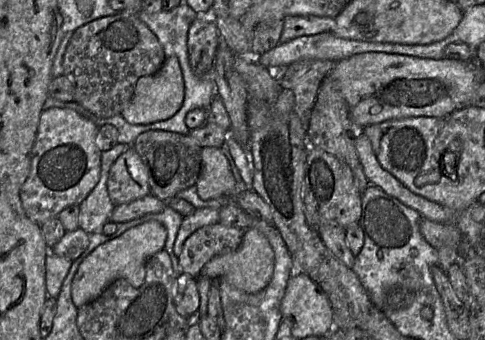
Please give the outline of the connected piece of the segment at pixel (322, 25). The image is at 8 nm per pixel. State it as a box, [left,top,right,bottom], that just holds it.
[280,16,335,42]

